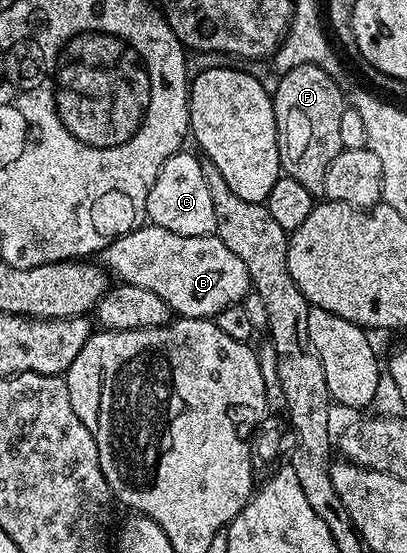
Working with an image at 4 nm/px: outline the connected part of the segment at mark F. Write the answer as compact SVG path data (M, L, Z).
M298 65L279 78L272 95L272 108L283 174L306 185L308 191L323 192L326 169L330 169L330 161L344 150L338 120L346 106L346 95L340 92L334 76L318 65Z

